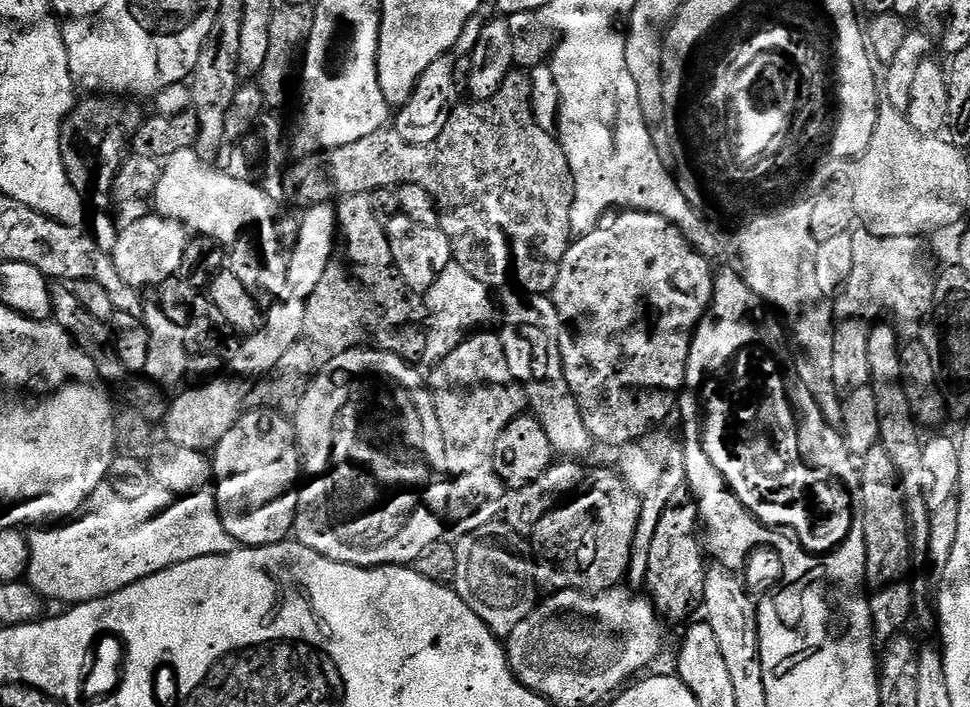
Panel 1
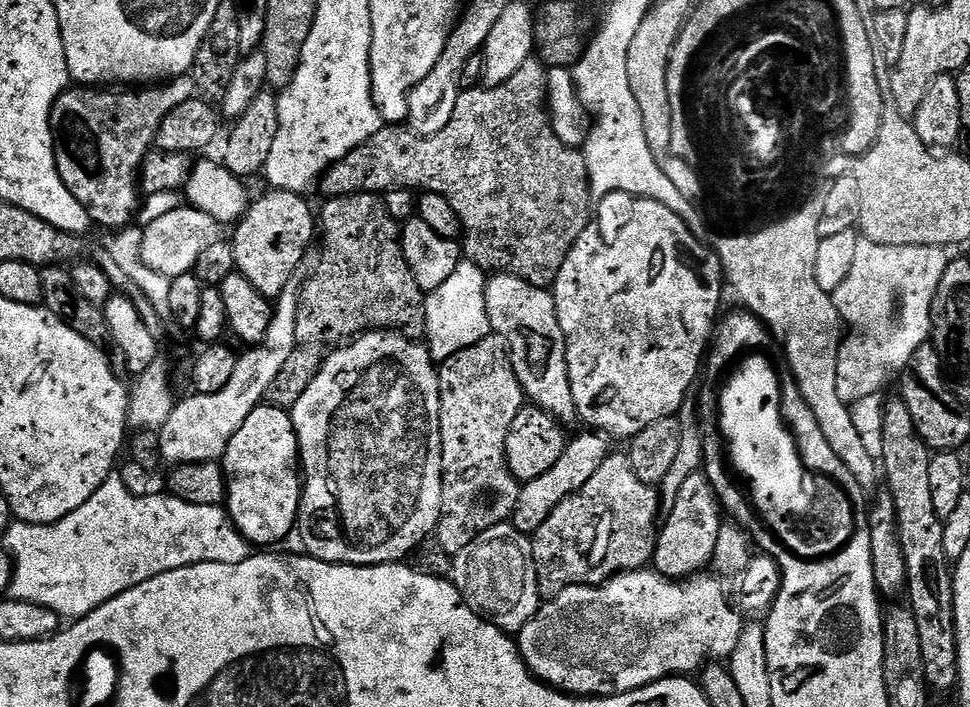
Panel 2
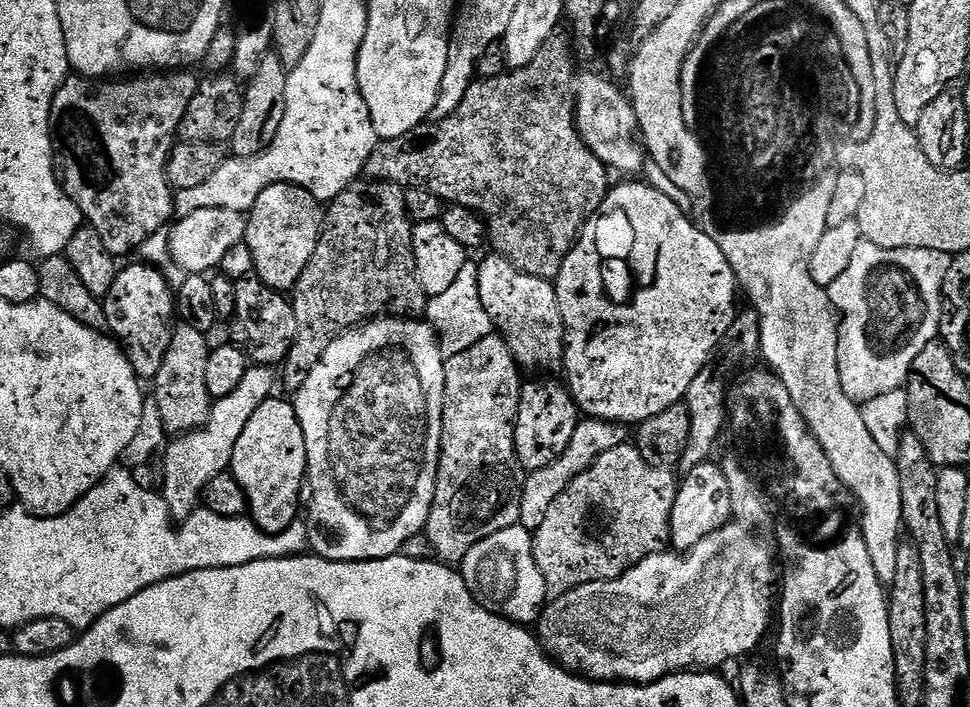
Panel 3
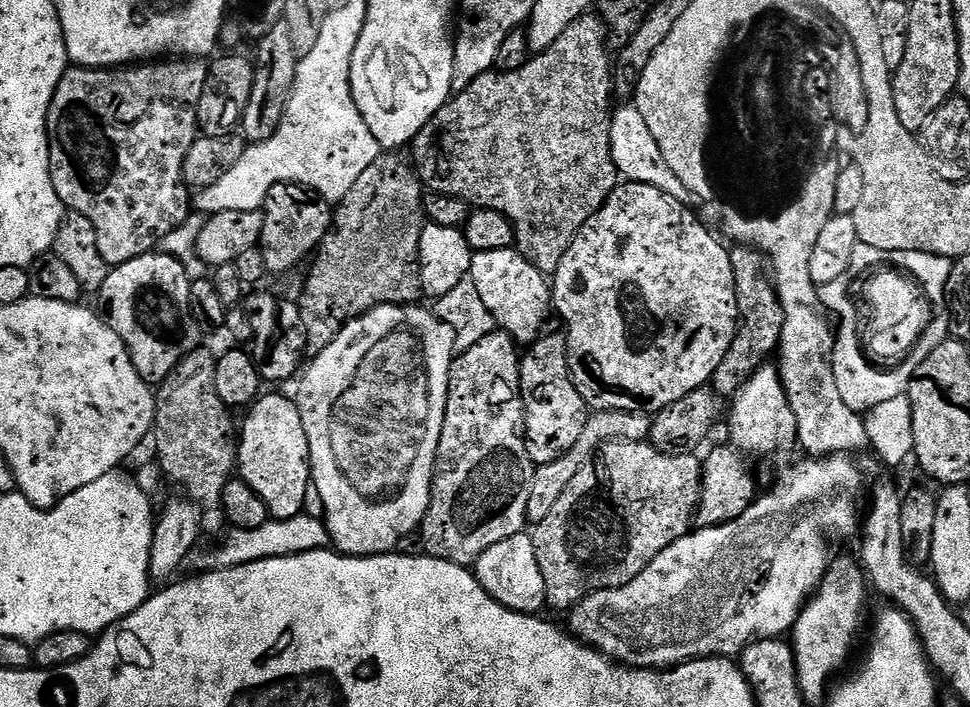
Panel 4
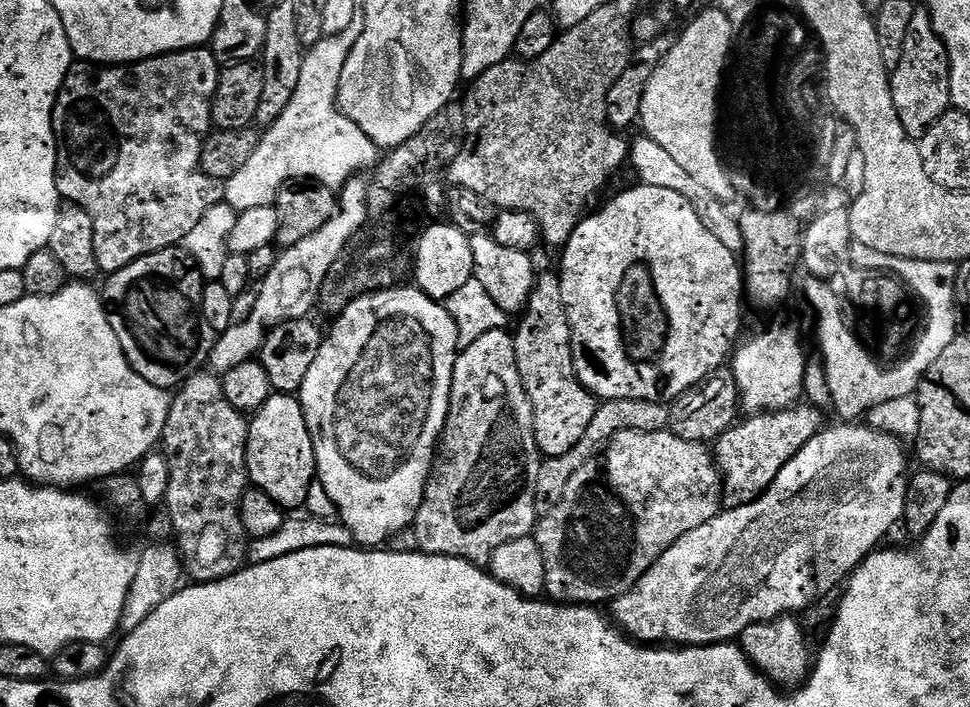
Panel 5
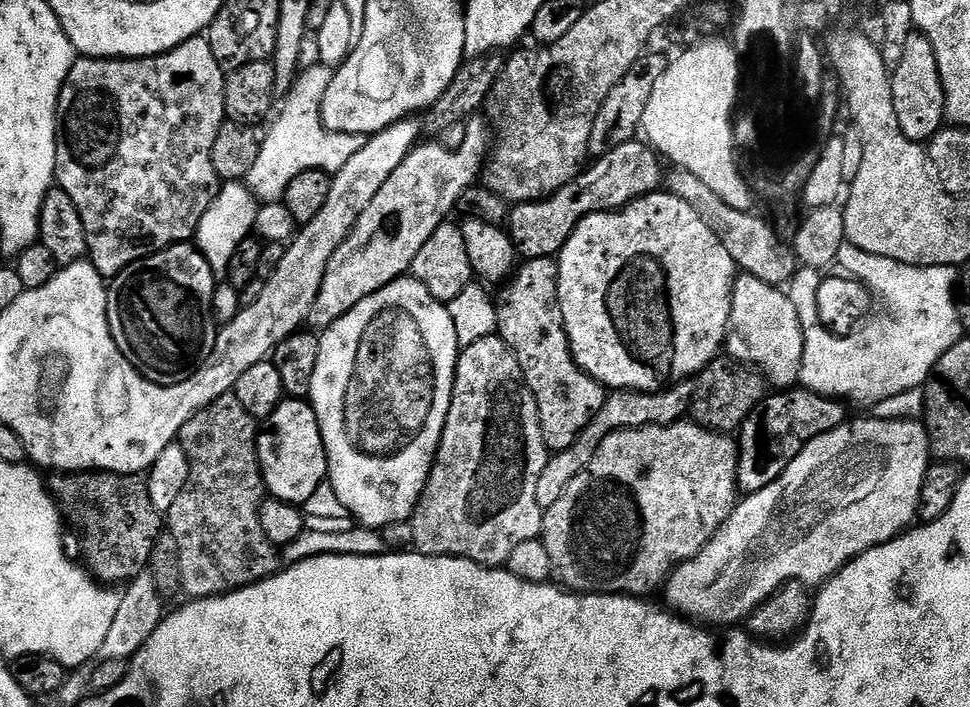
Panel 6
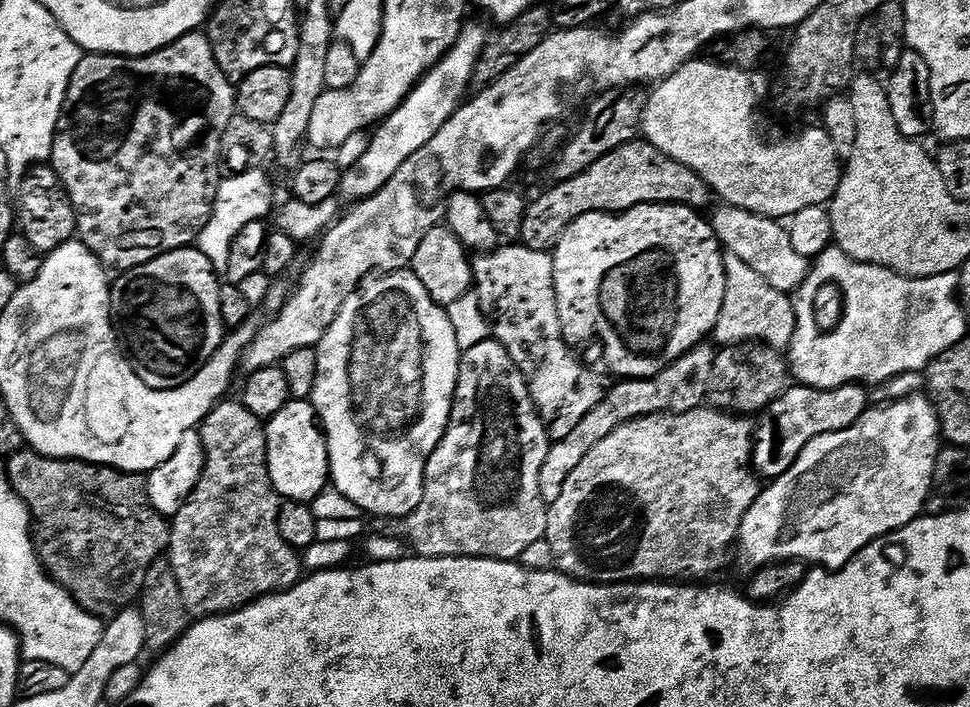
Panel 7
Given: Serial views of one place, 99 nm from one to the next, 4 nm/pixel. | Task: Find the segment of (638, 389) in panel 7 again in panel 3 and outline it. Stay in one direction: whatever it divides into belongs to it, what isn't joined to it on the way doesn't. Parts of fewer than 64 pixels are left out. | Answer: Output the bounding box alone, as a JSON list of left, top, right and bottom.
[519,419,630,533]

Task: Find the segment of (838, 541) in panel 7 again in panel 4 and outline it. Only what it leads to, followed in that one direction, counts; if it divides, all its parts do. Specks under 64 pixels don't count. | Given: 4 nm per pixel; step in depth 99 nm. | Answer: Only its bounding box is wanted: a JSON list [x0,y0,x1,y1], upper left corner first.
[566,454,864,670]

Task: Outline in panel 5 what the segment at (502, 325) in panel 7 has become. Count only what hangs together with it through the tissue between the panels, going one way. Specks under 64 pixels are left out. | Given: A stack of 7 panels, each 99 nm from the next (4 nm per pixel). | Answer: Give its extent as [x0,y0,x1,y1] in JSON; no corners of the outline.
[514,271,598,457]

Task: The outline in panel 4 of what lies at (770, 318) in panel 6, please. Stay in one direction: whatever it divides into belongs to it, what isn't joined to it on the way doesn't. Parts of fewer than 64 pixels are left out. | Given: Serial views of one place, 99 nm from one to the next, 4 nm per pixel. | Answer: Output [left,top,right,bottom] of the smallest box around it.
[726,366,797,457]

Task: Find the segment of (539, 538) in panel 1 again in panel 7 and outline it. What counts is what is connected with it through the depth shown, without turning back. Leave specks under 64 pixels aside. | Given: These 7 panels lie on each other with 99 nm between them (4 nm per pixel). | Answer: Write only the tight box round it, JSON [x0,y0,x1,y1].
[546,406,762,584]

